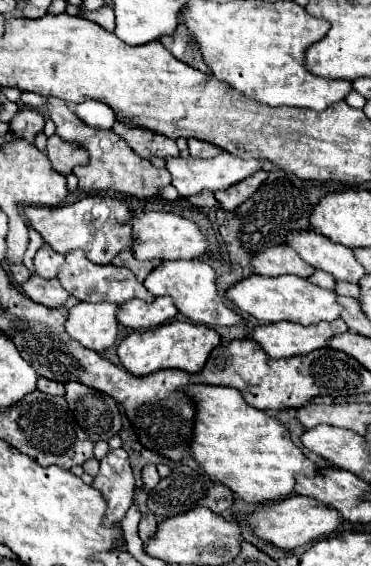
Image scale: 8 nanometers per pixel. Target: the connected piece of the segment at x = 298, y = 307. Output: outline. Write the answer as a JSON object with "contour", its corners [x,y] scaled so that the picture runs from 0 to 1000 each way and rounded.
{"contour":[[[674,488],[609,512],[609,530],[636,537],[647,548],[712,569],[798,569],[798,572],[857,572],[868,565],[906,565],[922,551],[922,541],[906,537],[906,519],[895,512],[857,509],[809,488]]]}

